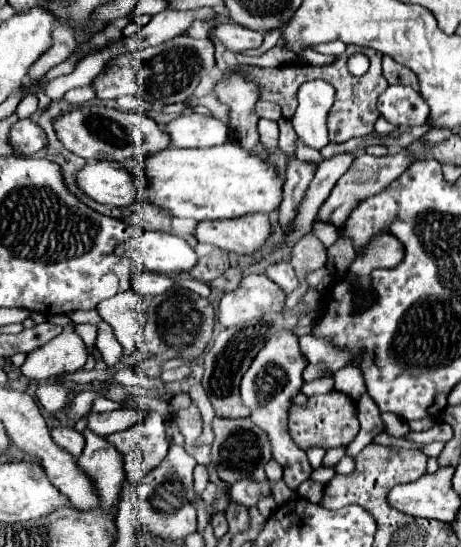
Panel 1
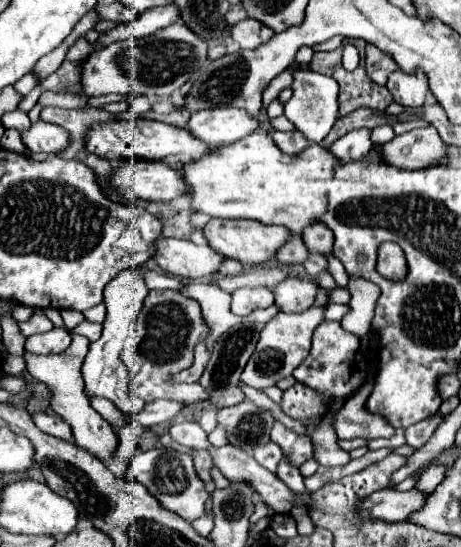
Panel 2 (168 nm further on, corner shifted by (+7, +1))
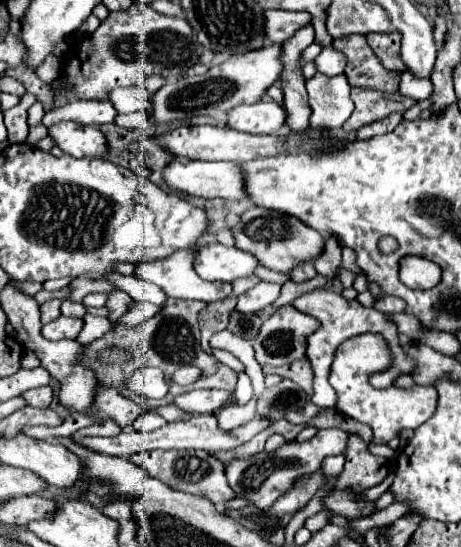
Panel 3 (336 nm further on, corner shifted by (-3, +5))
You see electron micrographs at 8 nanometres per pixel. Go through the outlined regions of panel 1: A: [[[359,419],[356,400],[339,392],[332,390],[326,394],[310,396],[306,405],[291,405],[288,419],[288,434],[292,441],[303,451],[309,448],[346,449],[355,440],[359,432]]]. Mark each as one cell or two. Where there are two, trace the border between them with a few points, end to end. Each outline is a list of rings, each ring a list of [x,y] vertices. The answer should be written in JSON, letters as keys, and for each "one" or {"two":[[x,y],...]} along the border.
{"A":"one"}

